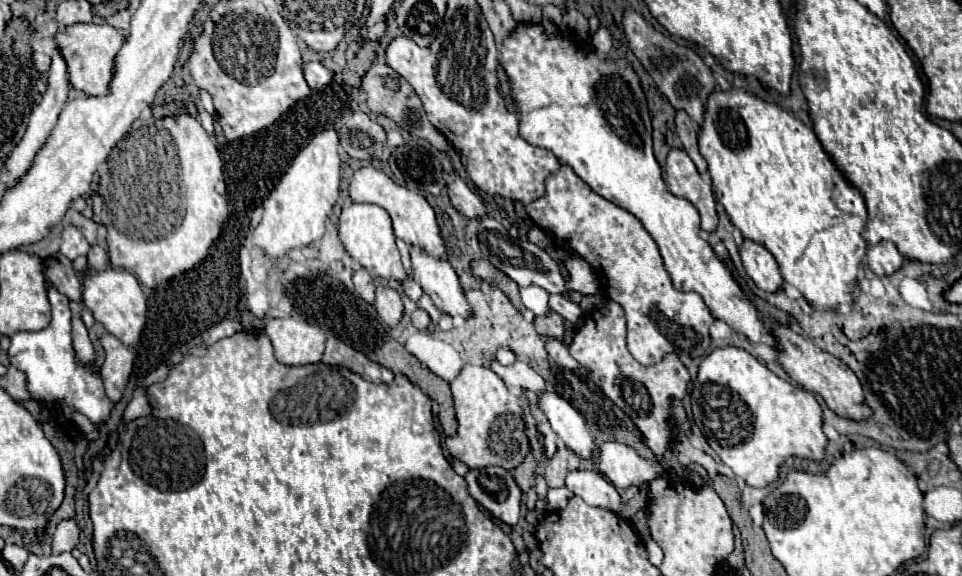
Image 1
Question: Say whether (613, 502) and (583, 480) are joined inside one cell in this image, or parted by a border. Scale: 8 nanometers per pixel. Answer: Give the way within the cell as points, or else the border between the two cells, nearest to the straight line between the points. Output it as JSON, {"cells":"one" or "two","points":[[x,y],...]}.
{"cells":"one","points":[[613,493]]}

